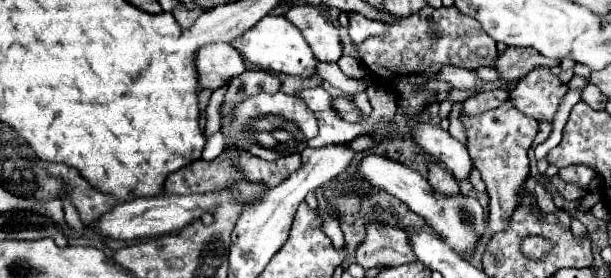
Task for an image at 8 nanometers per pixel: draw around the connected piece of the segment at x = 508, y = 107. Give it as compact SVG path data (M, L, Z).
M505 101L497 109L485 111L481 115L463 115L461 113L459 119L465 127L467 149L473 159L473 165L481 173L481 177L487 185L489 197L491 197L491 211L489 211L487 227L493 233L505 231L509 227L511 215L521 205L525 195L531 195L533 203L537 201L537 195L529 193L525 189L525 183L529 177L527 151L535 141L539 123L535 119L529 119L527 115L523 115L519 109L515 109L515 105L511 105L511 101Z

